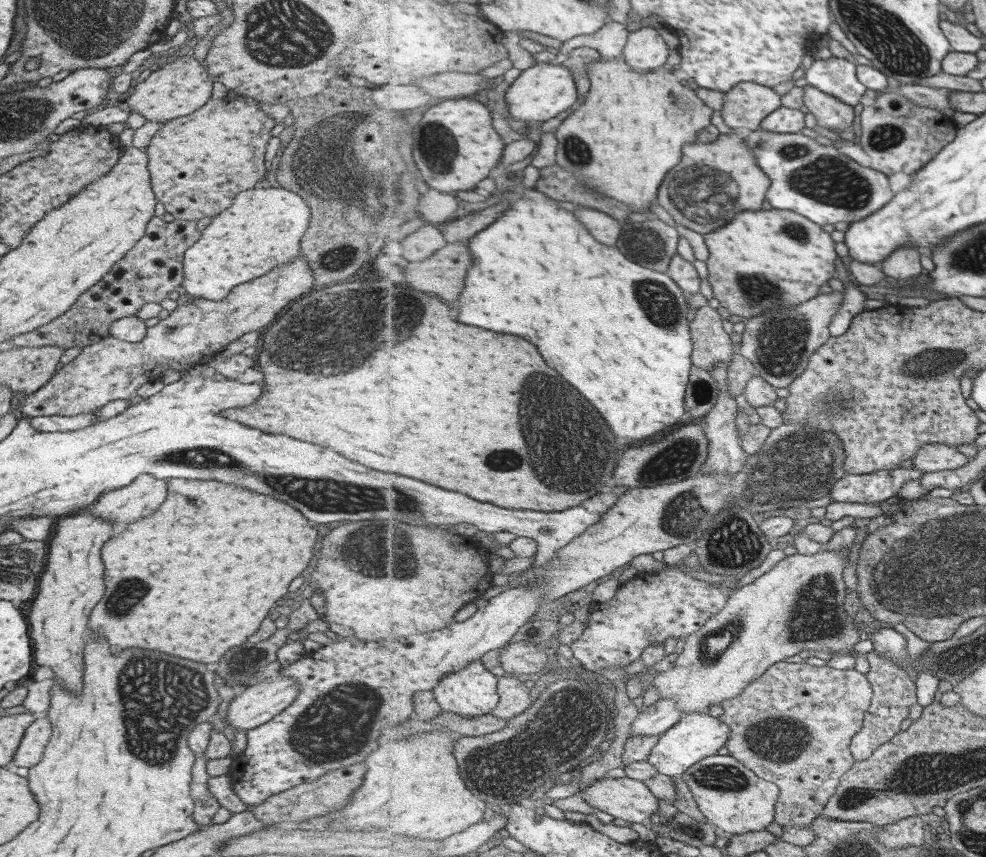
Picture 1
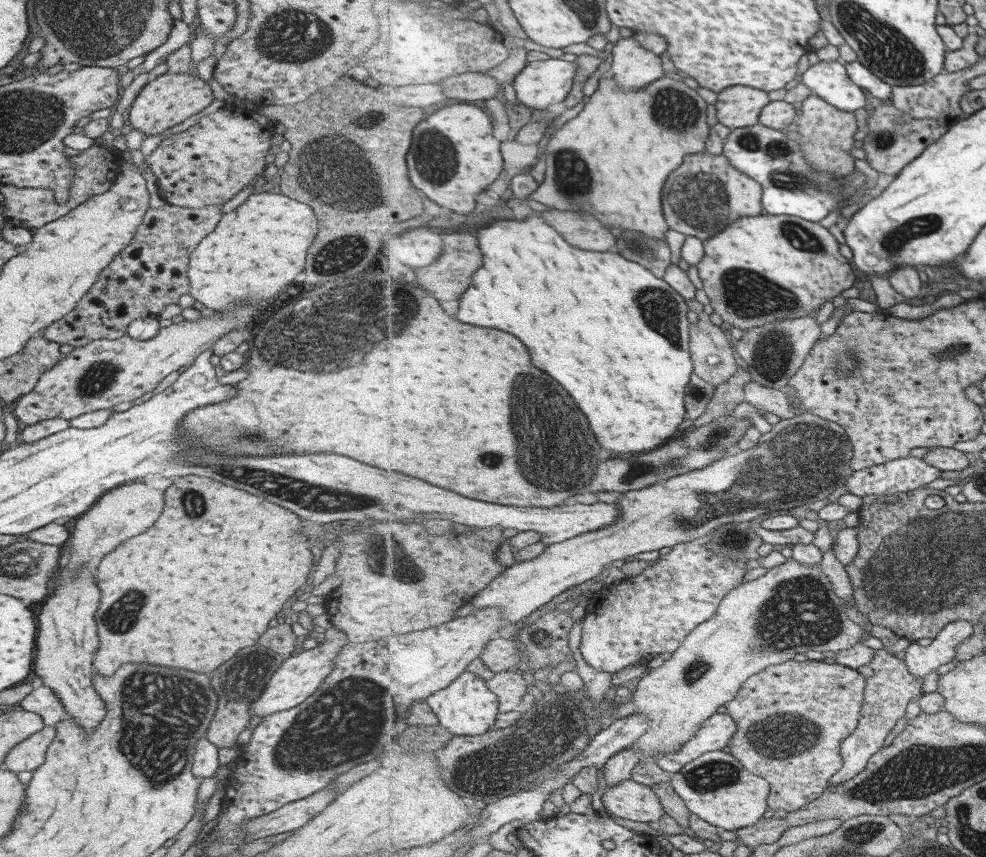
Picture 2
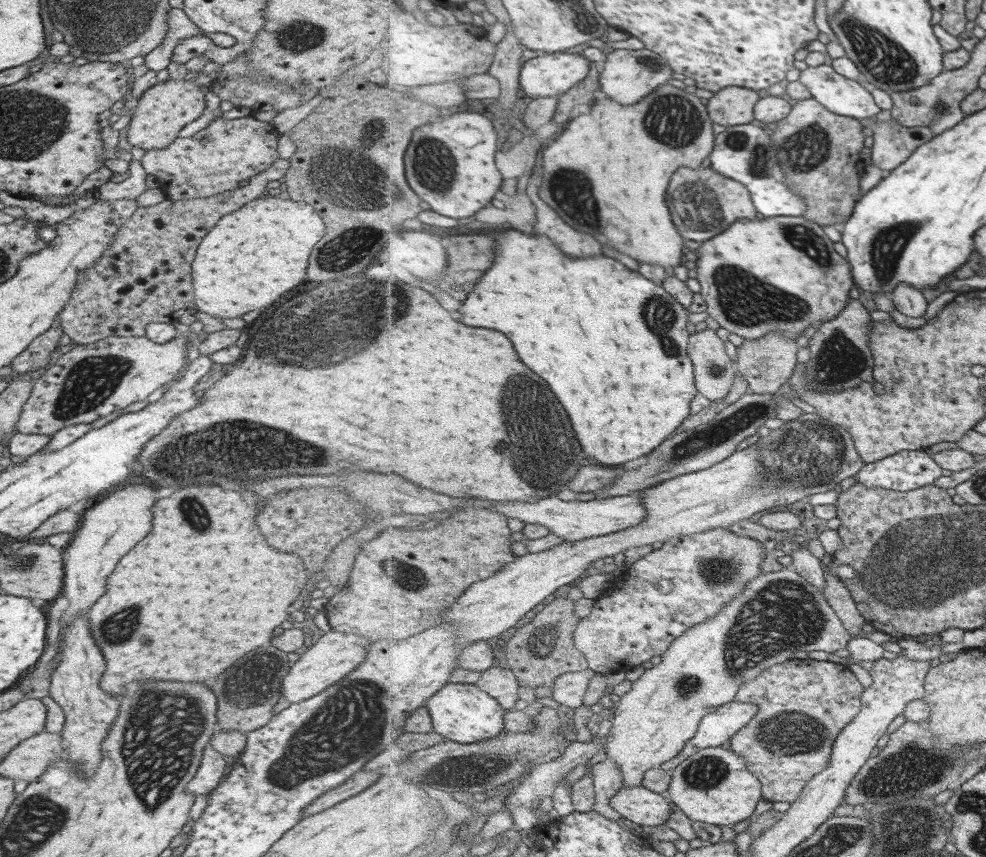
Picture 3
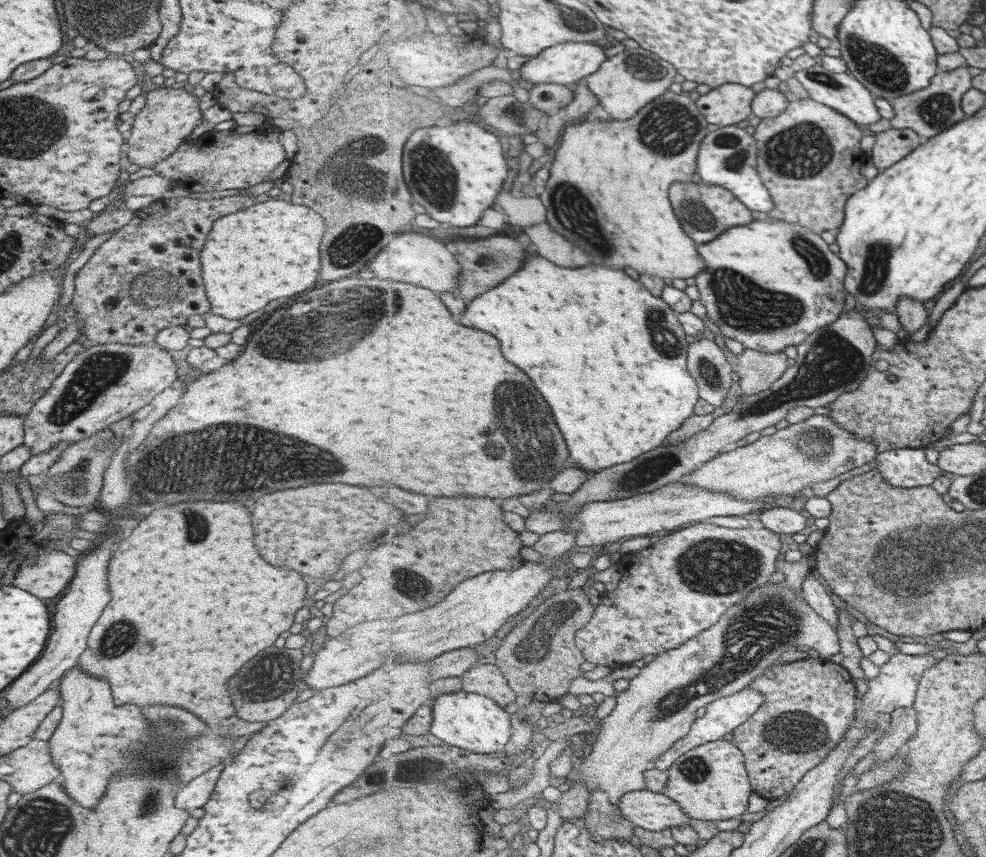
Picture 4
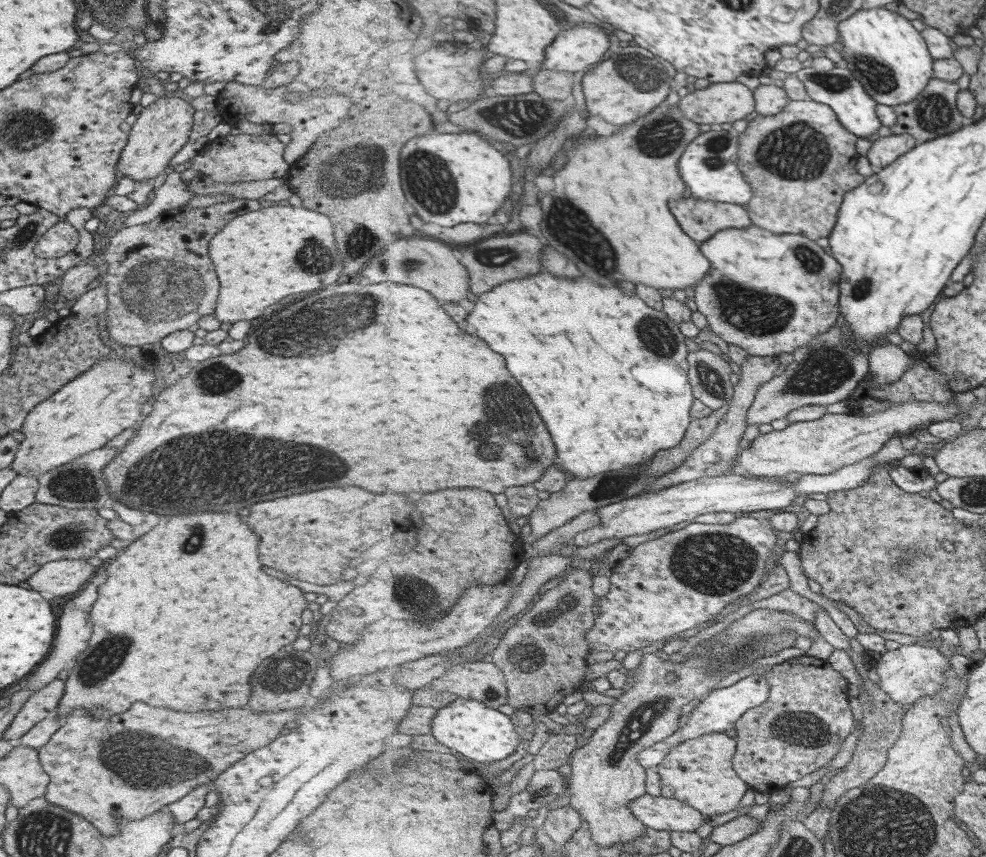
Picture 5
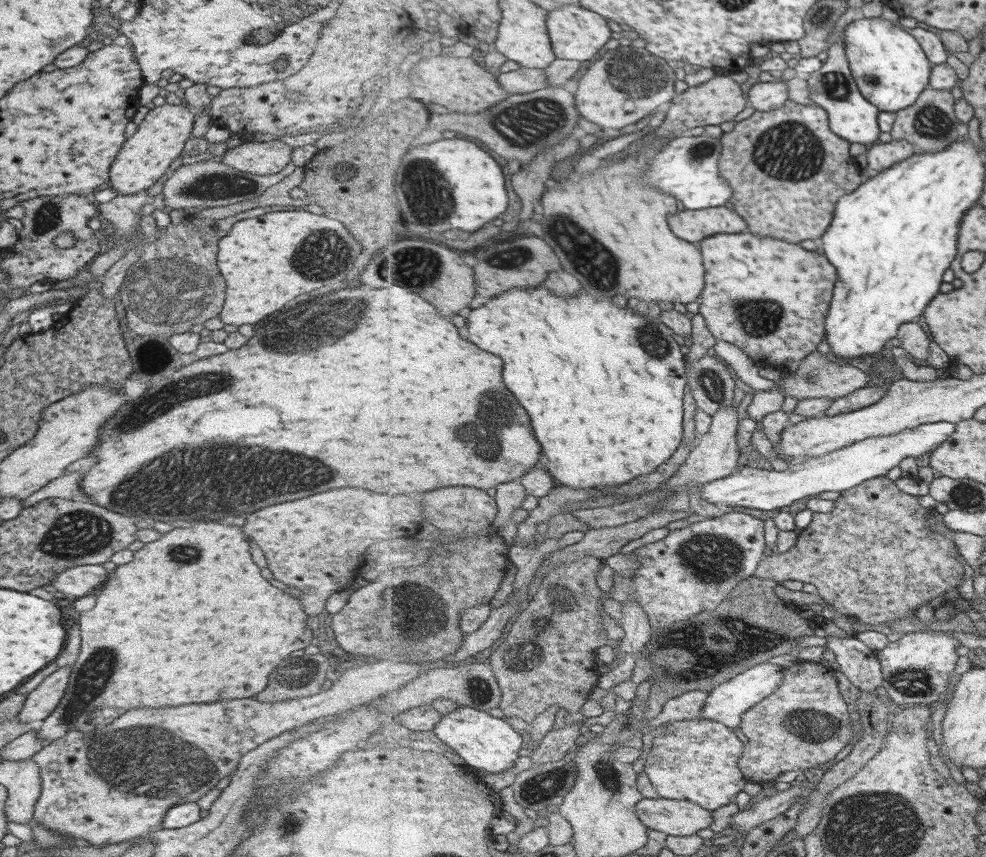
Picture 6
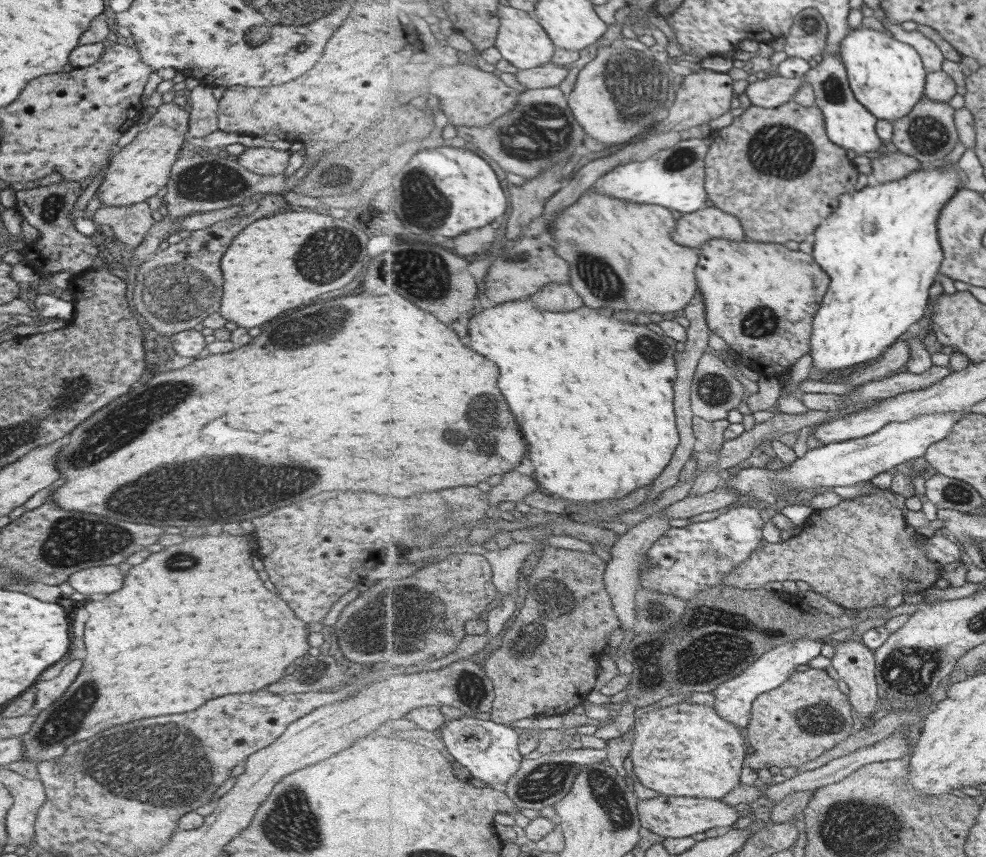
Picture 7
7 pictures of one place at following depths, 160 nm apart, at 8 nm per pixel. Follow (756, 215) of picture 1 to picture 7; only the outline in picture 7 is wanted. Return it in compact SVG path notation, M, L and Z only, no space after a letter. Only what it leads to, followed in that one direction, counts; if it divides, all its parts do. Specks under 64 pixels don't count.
M713 239L700 247L698 253L701 256L701 268L697 268L696 276L699 284L700 292L704 296L705 305L707 305L707 321L712 332L717 333L725 342L736 352L737 356L745 363L754 366L761 375L764 376L780 376L788 372L790 366L793 366L801 356L812 352L812 336L813 320L817 310L821 308L821 302L824 296L828 294L829 286L831 286L831 277L829 274L815 262L815 258L811 254L805 252L795 252L789 250L787 246L778 243L761 243L752 240L743 242L733 242L733 240Z

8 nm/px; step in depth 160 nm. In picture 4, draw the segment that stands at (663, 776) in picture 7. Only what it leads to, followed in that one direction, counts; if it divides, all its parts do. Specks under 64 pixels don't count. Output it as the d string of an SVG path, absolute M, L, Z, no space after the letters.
M719 740L707 742L681 756L668 770L669 780L664 794L673 798L693 819L697 820L729 820L737 819L747 813L749 798L755 792L750 780L749 771L745 768L744 753L734 744L734 741Z

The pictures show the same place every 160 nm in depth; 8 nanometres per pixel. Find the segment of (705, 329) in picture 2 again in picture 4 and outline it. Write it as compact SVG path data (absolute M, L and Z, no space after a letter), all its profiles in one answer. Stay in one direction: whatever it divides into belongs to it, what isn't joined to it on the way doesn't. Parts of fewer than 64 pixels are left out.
M700 337L698 341L694 341L689 345L688 351L689 368L700 386L700 398L707 400L718 408L723 406L734 384L733 372L735 372L735 365L729 363L725 352L723 352L723 347L721 348L714 339Z

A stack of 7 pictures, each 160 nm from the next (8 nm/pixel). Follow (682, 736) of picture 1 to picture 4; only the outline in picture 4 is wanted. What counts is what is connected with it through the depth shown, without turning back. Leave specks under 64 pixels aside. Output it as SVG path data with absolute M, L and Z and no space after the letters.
M745 687L740 690L737 694L731 696L724 696L714 700L711 704L706 706L705 714L696 720L691 728L691 733L685 736L685 739L679 740L673 749L670 749L661 756L661 759L657 759L655 767L658 770L668 771L669 768L681 757L687 754L689 751L707 742L715 742L723 739L725 734L733 734L738 727L747 723L751 716L754 716L757 711L760 710L761 705L765 702L765 695L756 689Z

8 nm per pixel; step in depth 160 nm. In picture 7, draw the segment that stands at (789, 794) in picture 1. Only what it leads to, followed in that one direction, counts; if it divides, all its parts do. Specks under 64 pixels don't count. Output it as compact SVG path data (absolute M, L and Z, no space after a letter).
M825 669L795 671L779 688L760 695L752 708L752 720L746 729L746 741L755 752L746 756L745 767L755 772L772 766L801 768L803 764L823 756L843 740L851 742L858 716L853 716L853 703L845 688L833 680Z

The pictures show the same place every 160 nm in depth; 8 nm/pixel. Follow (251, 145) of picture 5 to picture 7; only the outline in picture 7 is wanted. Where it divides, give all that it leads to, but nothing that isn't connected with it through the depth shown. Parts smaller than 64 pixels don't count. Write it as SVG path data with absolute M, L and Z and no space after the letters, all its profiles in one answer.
M253 147L245 148L236 161L249 172L274 175L283 172L288 165L289 155L288 151L281 151L281 148Z

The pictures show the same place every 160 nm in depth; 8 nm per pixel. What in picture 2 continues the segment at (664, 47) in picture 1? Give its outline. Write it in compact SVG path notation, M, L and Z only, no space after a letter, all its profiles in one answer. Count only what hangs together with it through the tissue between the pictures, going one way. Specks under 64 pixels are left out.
M633 36L620 38L612 49L610 71L626 91L649 86L665 76L665 60L645 50Z

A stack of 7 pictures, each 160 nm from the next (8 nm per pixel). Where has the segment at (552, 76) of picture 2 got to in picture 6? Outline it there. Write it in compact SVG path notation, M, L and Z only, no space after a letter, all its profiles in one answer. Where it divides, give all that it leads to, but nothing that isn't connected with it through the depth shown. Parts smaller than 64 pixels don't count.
M566 4L551 10L548 14L548 29L556 57L585 62L602 54L605 44L613 38L613 30L609 28L607 21L604 16L583 8L581 5Z

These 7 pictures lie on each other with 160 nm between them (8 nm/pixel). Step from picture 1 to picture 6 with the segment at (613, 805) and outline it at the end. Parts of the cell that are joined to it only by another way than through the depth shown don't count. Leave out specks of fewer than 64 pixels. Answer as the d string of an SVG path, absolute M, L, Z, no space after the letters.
M644 798L637 804L638 817L645 826L668 836L691 836L713 822L711 810L689 800Z

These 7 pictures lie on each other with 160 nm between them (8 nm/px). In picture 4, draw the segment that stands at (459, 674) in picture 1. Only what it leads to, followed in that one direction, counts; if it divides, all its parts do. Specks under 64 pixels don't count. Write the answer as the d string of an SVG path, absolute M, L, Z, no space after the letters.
M461 690L456 693L442 694L432 703L434 722L430 733L447 745L477 754L504 755L507 742L511 740L511 714L496 701L481 693Z

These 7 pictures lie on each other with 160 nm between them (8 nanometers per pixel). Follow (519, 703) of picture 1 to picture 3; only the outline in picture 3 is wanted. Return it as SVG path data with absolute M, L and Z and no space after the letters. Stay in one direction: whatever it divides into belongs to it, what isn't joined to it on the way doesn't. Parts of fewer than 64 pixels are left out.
M493 667L486 670L476 684L500 701L501 706L507 710L513 709L519 700L521 680L517 678L513 670L505 667Z

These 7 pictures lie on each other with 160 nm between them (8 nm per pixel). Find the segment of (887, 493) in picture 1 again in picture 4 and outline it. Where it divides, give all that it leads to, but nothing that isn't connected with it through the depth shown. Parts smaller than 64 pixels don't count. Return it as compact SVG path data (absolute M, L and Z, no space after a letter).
M903 448L878 453L876 468L897 488L917 488L933 484L944 470L927 460L925 448Z

